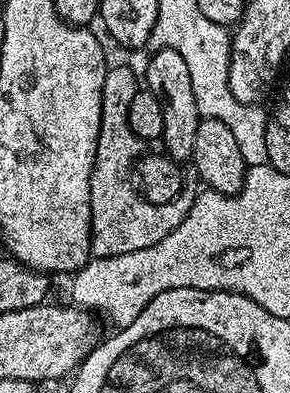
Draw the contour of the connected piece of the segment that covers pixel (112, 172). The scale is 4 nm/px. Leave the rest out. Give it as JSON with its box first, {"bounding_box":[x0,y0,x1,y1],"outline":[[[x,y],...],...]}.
{"bounding_box":[88,65,194,258],"outline":[[[112,65],[106,71],[100,96],[99,138],[96,139],[95,162],[88,182],[92,216],[90,253],[95,258],[117,257],[153,246],[179,226],[194,204],[194,189],[182,190],[171,203],[155,204],[142,196],[131,181],[130,170],[145,150],[144,141],[134,134],[127,120],[131,101],[140,90],[138,73],[136,76],[131,67]]]}

